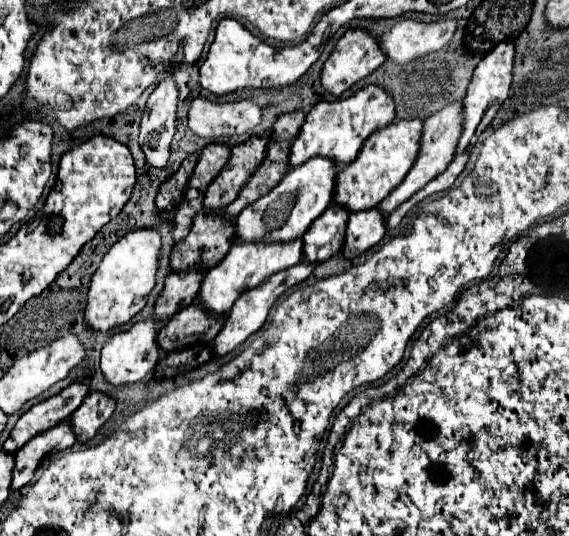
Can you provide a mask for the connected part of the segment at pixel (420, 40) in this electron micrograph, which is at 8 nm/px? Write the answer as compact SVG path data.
M442 18L436 22L398 20L384 36L382 50L394 64L406 64L408 60L422 58L424 54L440 50L450 42L456 32L456 18Z

